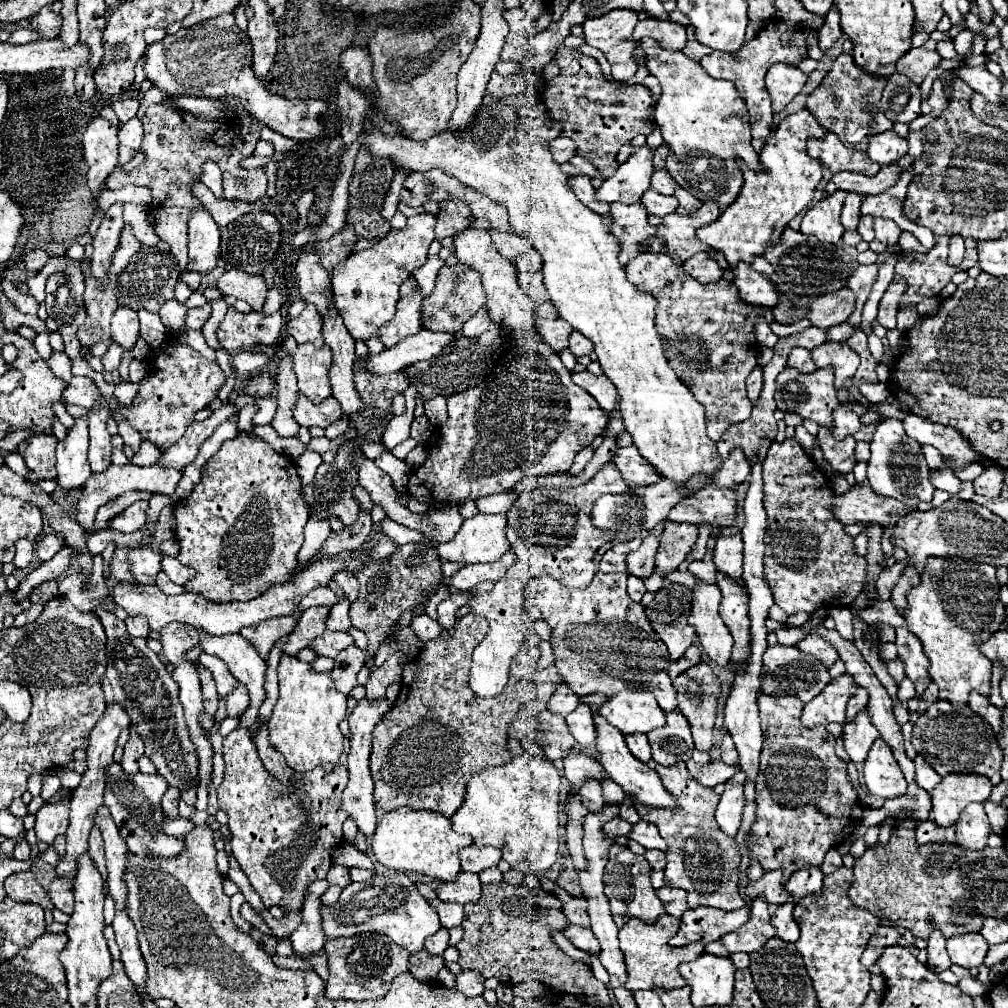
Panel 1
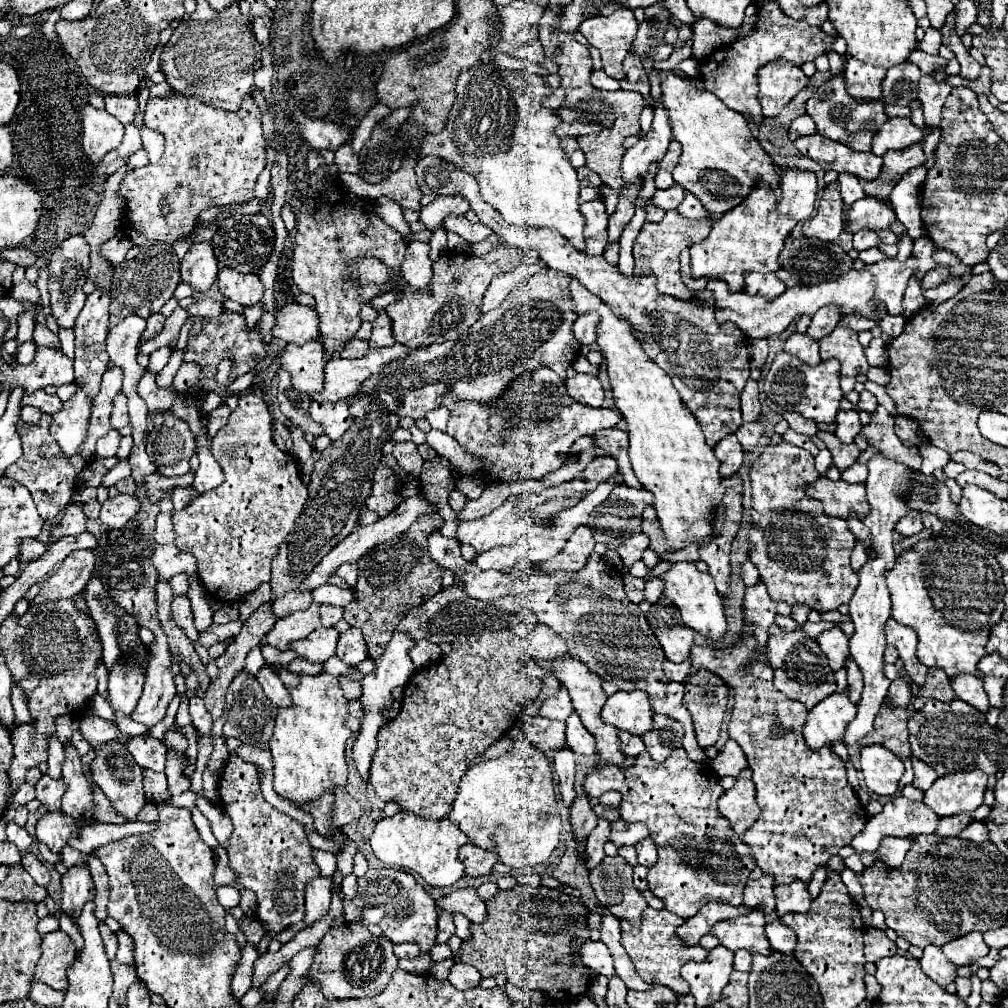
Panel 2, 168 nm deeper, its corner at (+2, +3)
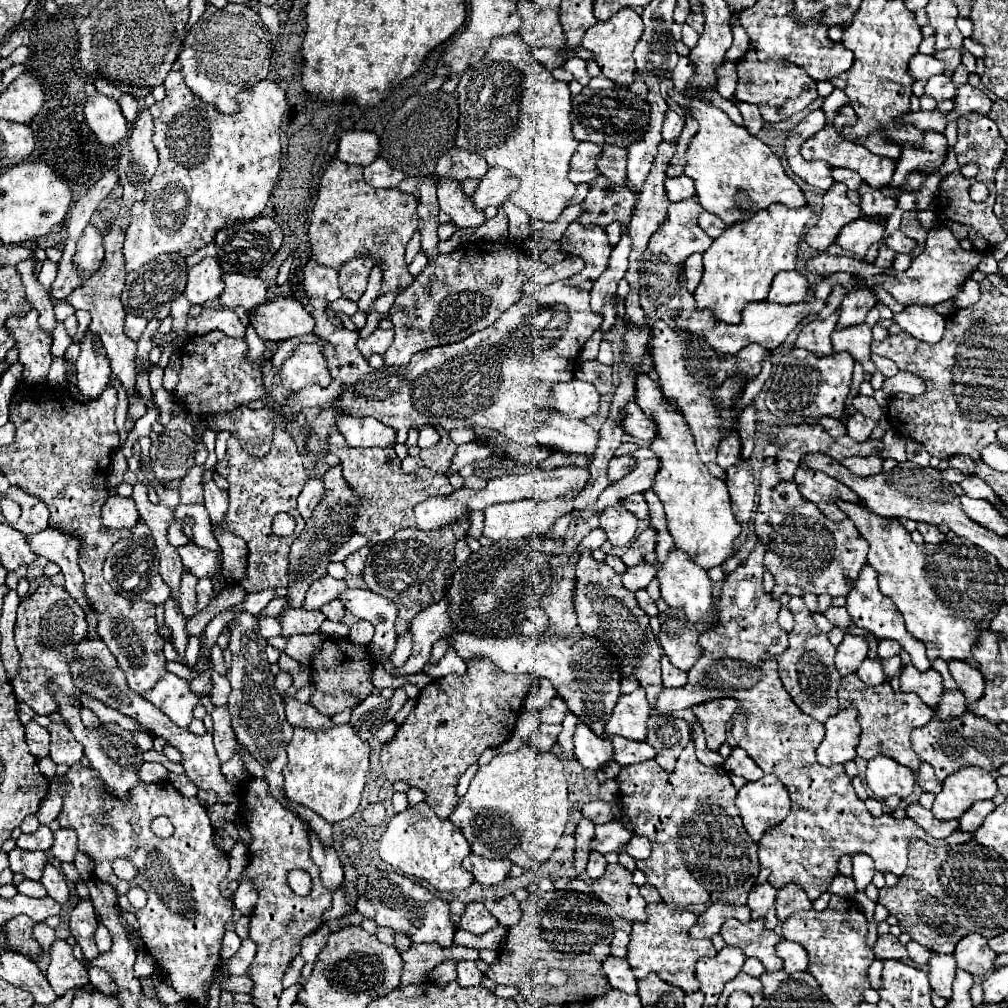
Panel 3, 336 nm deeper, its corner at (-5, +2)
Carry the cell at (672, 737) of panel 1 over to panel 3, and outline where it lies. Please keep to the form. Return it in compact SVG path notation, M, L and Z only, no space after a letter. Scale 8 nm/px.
M650 715L646 743L656 749L656 763L664 771L672 771L682 749L690 743L690 729L682 719Z

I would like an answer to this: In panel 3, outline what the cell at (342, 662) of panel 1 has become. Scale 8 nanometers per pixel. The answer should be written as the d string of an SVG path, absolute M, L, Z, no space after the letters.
M358 621L358 623L354 623L354 625L350 627L350 633L348 633L346 639L348 639L350 643L354 643L354 645L368 645L370 639L372 639L372 635L374 635L372 623L368 623L368 621Z

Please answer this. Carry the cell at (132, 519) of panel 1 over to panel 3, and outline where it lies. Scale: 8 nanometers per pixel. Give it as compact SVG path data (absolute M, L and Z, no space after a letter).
M108 497L102 507L102 523L112 529L130 529L138 523L140 515L132 497Z

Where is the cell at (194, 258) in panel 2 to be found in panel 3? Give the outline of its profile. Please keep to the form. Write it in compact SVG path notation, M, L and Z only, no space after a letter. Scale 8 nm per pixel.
M204 257L198 265L188 271L188 283L184 293L190 303L202 305L210 299L216 299L222 289L222 267L216 257Z

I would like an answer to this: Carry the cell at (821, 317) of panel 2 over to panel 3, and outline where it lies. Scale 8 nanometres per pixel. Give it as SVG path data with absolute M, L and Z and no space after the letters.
M850 291L838 307L838 323L836 329L844 329L850 325L864 323L866 313L876 305L876 297L870 291Z

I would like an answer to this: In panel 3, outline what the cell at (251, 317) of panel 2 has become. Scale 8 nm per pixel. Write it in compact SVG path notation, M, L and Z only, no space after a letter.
M252 325L246 327L246 341L248 341L248 349L250 349L250 359L262 359L264 357L264 339L254 331Z

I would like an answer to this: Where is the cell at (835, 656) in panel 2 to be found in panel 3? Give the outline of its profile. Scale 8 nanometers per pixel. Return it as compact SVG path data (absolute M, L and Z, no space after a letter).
M846 633L842 643L836 647L836 669L838 669L838 673L842 677L856 673L856 669L866 659L866 655L868 655L866 639Z

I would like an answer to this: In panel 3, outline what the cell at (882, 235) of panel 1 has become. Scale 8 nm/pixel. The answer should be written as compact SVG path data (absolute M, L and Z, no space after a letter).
M898 229L898 231L894 231L890 237L886 237L886 245L888 245L890 249L894 249L896 253L910 253L910 251L914 249L916 241L910 239L910 237L906 237L906 235Z

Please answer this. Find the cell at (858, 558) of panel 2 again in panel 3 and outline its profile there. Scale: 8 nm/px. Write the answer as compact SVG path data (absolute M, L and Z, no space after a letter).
M864 565L860 569L860 575L856 579L856 585L854 589L850 591L850 595L846 597L846 609L850 613L850 617L854 619L854 623L858 627L864 627L868 629L876 639L892 639L892 641L898 641L902 645L902 649L910 655L912 659L912 665L918 669L918 671L928 671L930 669L930 661L926 657L926 647L924 643L920 643L920 639L914 639L914 635L910 635L904 627L904 619L902 619L902 613L898 613L898 609L894 607L894 603L890 599L886 599L886 595L880 593L878 589L878 579L876 579L876 571L870 567L870 565Z

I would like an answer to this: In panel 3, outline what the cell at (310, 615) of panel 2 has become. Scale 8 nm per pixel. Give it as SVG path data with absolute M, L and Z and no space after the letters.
M294 609L286 611L280 625L282 625L282 635L298 635L298 633L316 633L320 625L324 623L324 613L322 611L306 611L306 609Z

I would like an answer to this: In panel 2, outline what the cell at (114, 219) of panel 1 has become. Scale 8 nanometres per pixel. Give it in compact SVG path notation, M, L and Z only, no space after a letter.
M95 290L87 296L87 302L75 320L75 378L85 388L85 392L95 398L99 392L101 376L109 368L109 354L105 352L105 338L109 332L109 294Z

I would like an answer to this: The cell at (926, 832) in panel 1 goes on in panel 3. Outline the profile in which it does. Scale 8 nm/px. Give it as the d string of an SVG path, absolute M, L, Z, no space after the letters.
M986 801L986 803L974 803L974 807L970 807L970 811L966 811L966 815L962 815L960 821L960 831L976 831L984 817L994 809L994 803L992 801Z

